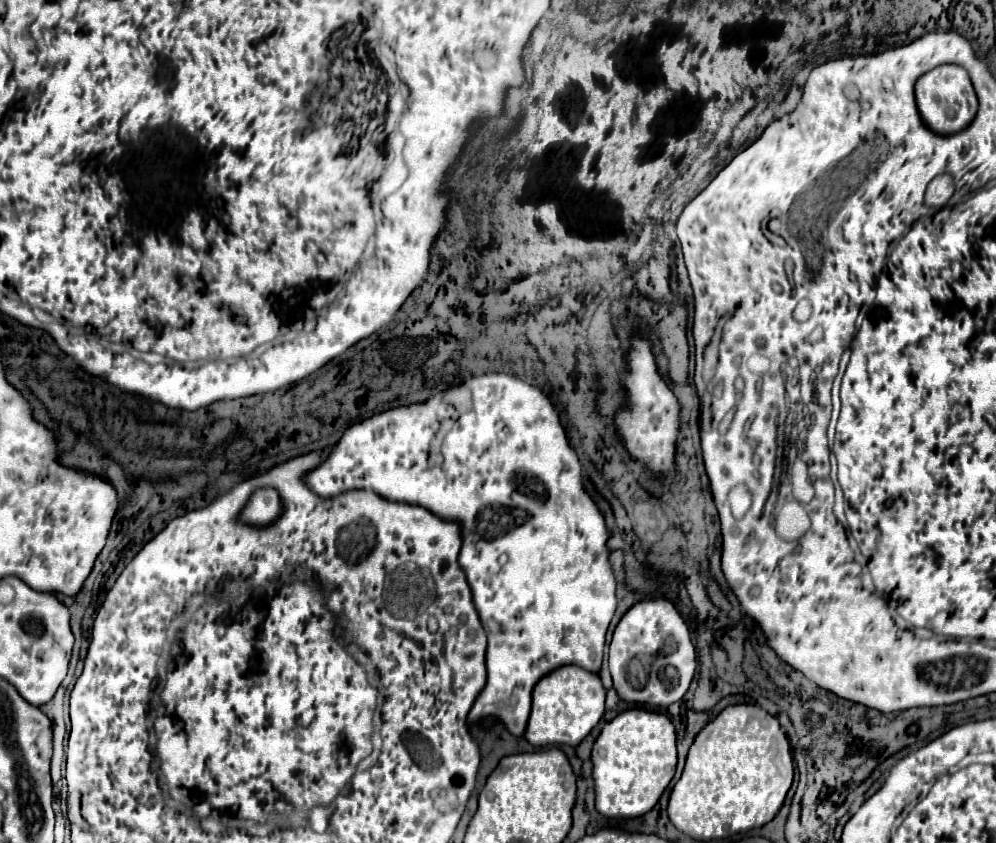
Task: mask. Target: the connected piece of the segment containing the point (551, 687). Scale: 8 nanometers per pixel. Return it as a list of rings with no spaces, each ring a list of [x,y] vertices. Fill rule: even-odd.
[[[562,666],[554,670],[534,686],[532,714],[524,734],[526,740],[532,746],[548,744],[578,746],[604,716],[604,698],[606,690],[598,674],[586,672],[578,666]]]

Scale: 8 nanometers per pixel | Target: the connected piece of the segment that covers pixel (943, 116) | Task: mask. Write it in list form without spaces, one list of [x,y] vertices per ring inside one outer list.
[[[942,64],[926,72],[916,82],[916,104],[924,124],[936,134],[956,134],[964,130],[978,112],[978,98],[968,72],[962,66]]]

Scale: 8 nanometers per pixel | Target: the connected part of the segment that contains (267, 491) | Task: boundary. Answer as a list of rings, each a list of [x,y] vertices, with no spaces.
[[[262,488],[252,494],[252,498],[240,514],[240,520],[244,520],[246,524],[262,526],[276,520],[276,516],[280,516],[278,492],[274,492],[272,488]]]

